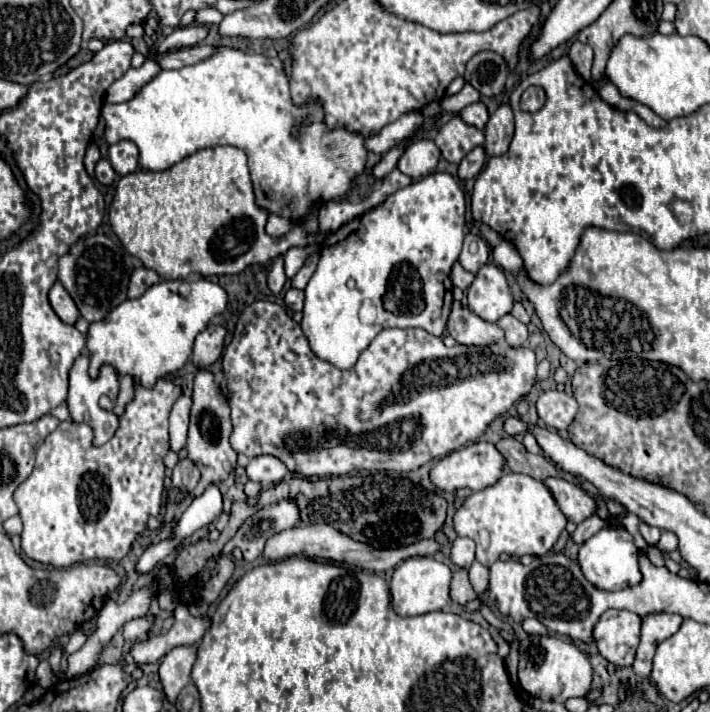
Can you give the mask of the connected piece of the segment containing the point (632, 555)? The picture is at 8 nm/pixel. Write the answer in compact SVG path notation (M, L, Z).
M603 528L601 532L597 532L595 536L591 536L581 548L579 548L579 566L583 576L597 588L601 590L623 590L627 586L635 586L641 582L641 572L639 572L639 564L637 564L637 546L633 542L633 536L621 528Z

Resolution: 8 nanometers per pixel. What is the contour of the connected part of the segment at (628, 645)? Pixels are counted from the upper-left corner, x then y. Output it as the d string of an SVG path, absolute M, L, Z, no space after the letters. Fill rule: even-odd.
M607 610L593 626L593 638L603 658L617 666L631 666L639 644L641 616L629 610Z

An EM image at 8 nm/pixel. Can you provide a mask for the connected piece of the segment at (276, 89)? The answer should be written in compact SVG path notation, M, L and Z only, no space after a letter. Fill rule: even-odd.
M219 46L213 56L207 60L185 66L181 70L161 70L153 80L149 80L133 100L123 104L105 104L101 115L105 120L105 140L114 144L122 140L131 140L141 152L143 170L165 170L183 158L195 154L203 148L213 148L221 144L231 144L247 152L251 180L255 188L255 198L261 208L271 214L291 218L293 222L301 220L307 214L309 206L317 200L341 200L349 190L351 180L365 170L367 150L363 146L363 136L335 130L329 132L321 122L321 106L311 102L311 112L299 108L291 102L289 80L285 76L283 64L277 58L267 58L261 54L241 52L229 46ZM307 114L315 116L315 124L301 130L301 136L293 136L293 128L303 122Z

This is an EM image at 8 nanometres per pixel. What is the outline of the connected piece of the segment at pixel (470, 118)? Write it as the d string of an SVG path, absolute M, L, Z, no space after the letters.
M475 102L475 104L471 104L471 106L467 106L467 108L463 108L461 110L461 114L459 114L467 124L473 124L473 126L477 126L477 128L485 128L485 124L489 122L489 110L487 110L487 106L483 104L483 102Z

